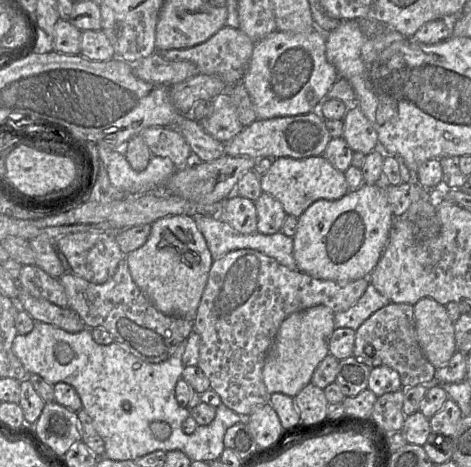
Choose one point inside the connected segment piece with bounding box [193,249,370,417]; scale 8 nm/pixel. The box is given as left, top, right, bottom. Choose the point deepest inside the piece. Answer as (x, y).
(247, 295)

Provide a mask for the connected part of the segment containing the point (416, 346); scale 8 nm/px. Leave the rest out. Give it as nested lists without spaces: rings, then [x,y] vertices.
[[[389,303],[366,319],[356,330],[353,356],[369,368],[385,365],[396,370],[400,375],[402,388],[435,382],[436,368],[426,359],[420,347],[414,306],[411,304]]]

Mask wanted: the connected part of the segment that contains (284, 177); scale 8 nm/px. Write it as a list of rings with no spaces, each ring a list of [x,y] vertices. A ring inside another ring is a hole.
[[[322,155],[306,158],[281,157],[273,160],[266,173],[259,176],[262,192],[276,198],[289,216],[299,218],[314,202],[341,199],[349,192],[343,172],[337,170]]]

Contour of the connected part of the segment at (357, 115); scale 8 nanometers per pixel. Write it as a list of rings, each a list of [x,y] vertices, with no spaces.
[[[357,105],[349,106],[344,118],[342,138],[354,152],[368,155],[378,145],[378,134]]]

